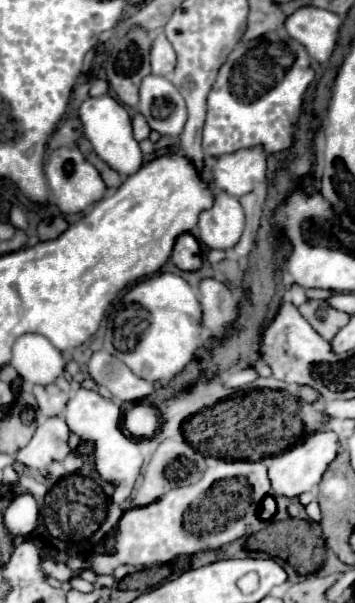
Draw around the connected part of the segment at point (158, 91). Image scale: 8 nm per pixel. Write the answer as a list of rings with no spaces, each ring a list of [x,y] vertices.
[[[144,77],[138,111],[160,135],[180,135],[186,123],[186,103],[166,77]]]

